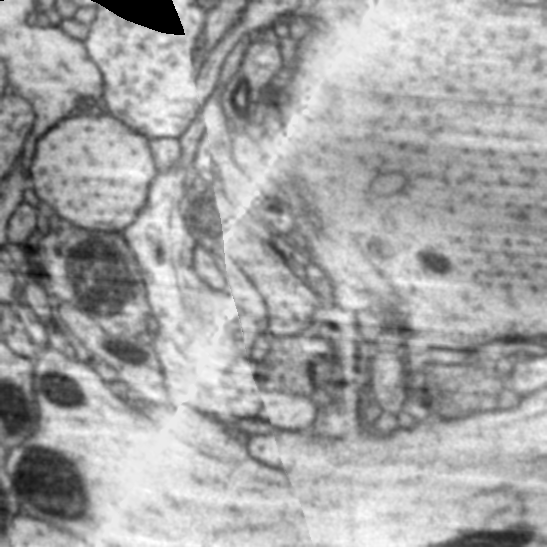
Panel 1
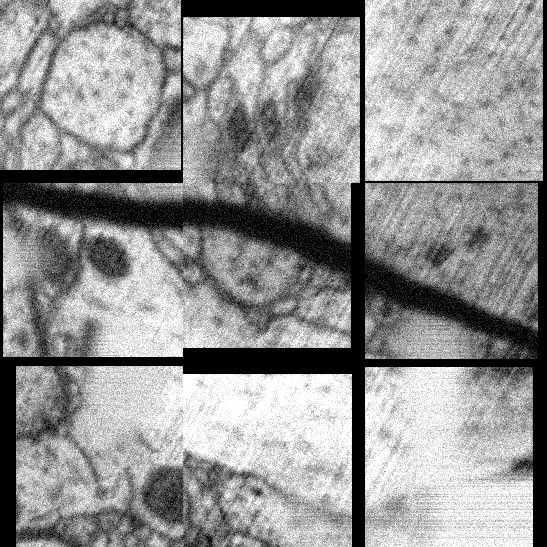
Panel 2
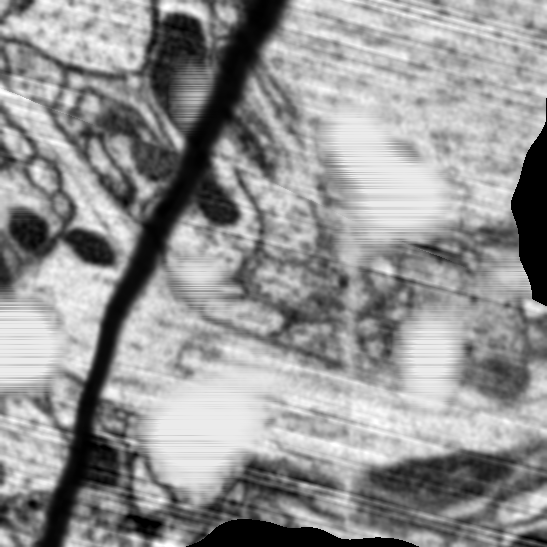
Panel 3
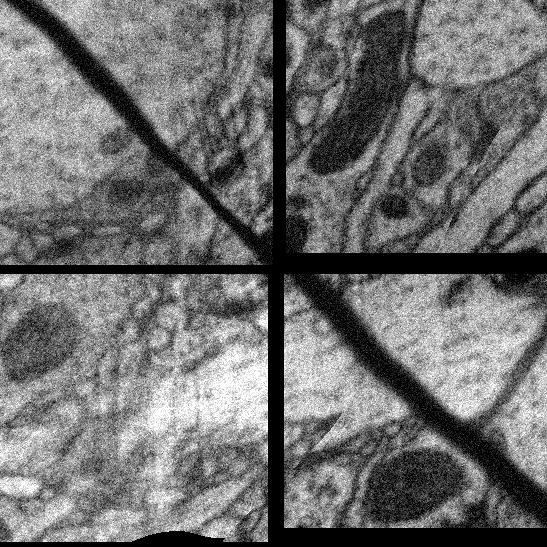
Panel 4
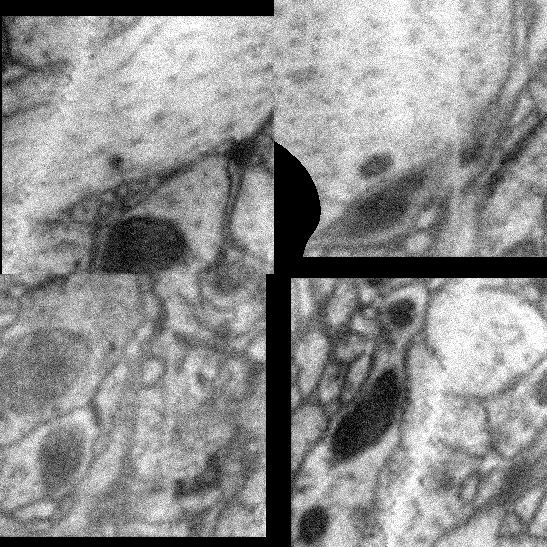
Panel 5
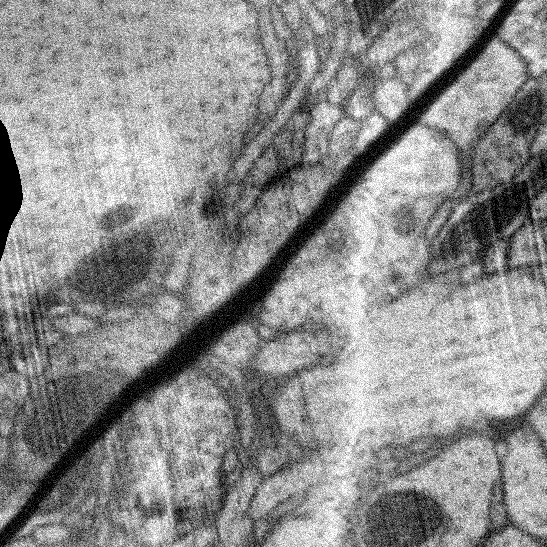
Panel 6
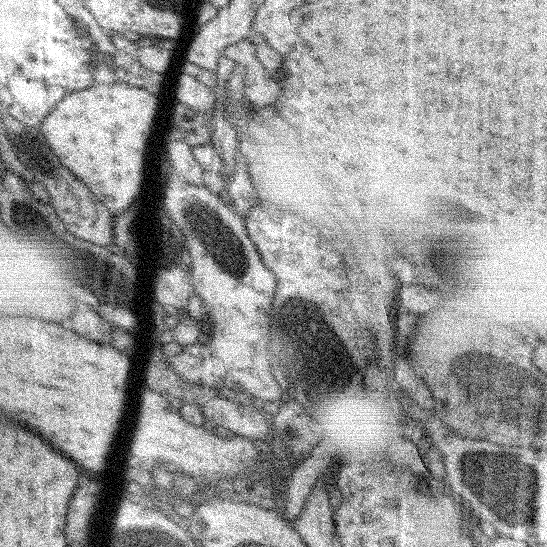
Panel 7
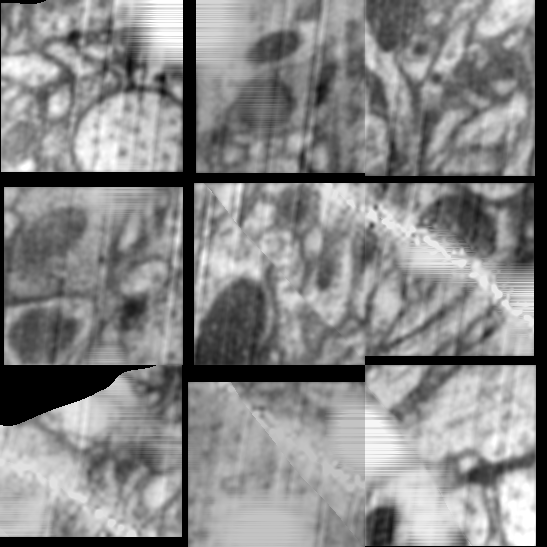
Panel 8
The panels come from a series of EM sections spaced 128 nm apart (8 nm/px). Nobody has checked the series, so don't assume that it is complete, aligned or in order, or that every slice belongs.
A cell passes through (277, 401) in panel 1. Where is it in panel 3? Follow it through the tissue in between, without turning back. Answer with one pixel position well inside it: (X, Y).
(247, 314)

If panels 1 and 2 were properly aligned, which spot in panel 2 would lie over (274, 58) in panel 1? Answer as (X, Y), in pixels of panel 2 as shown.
(302, 54)

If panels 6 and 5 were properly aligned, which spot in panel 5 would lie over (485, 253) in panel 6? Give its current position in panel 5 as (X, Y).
(514, 518)

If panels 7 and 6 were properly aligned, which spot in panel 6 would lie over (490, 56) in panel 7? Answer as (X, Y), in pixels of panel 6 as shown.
(63, 60)

